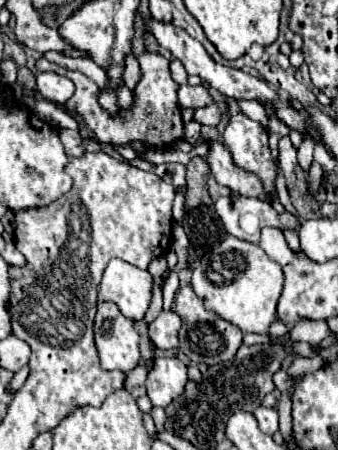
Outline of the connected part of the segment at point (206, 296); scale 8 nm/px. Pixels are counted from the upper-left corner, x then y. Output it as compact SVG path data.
M227 236L201 258L197 268L193 268L191 284L195 294L211 312L217 312L223 320L239 326L243 332L263 334L277 318L277 300L283 290L283 272L281 266L269 260L269 256L265 256L257 244Z

